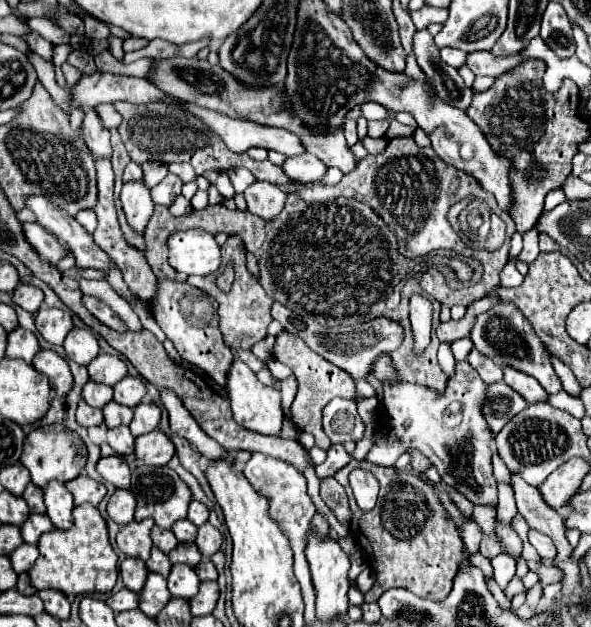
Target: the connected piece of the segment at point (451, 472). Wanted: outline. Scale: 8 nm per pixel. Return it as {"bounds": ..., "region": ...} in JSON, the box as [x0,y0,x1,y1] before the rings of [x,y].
{"bounds":[366,355,498,509],"region":[[[380,355],[372,367],[374,375],[384,381],[384,407],[392,419],[394,429],[390,429],[388,437],[374,441],[366,459],[378,465],[394,465],[404,449],[418,449],[434,463],[444,483],[458,489],[474,505],[492,505],[496,509],[498,491],[490,461],[492,431],[488,429],[480,409],[486,383],[480,379],[476,369],[472,369],[468,361],[458,361],[454,377],[448,381],[446,391],[440,395],[422,385],[402,381],[394,385],[392,381],[398,375],[390,365],[388,355]]]}

